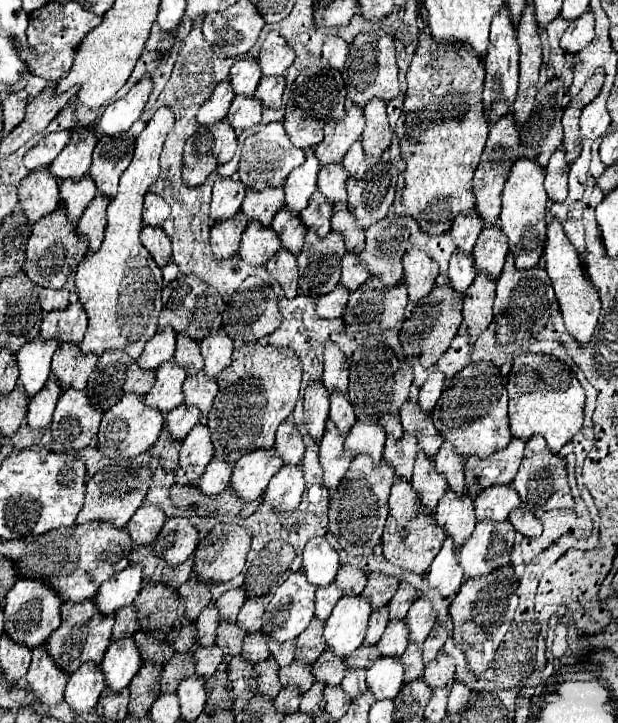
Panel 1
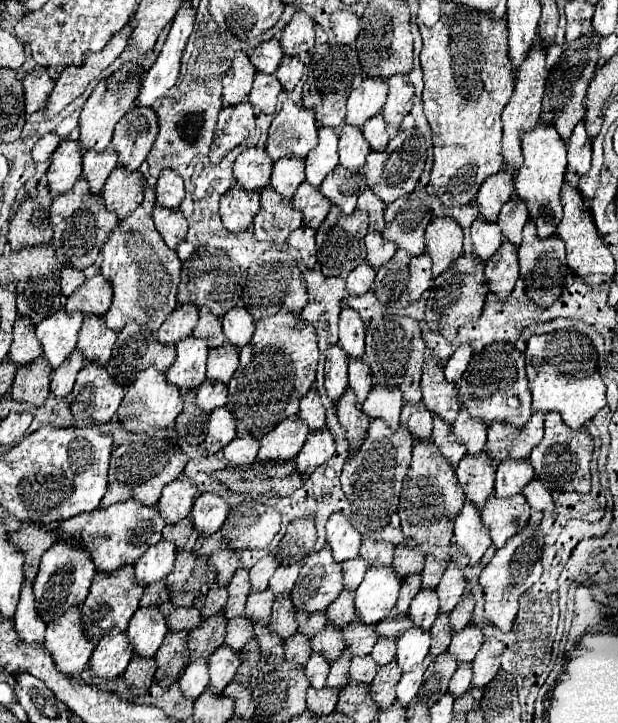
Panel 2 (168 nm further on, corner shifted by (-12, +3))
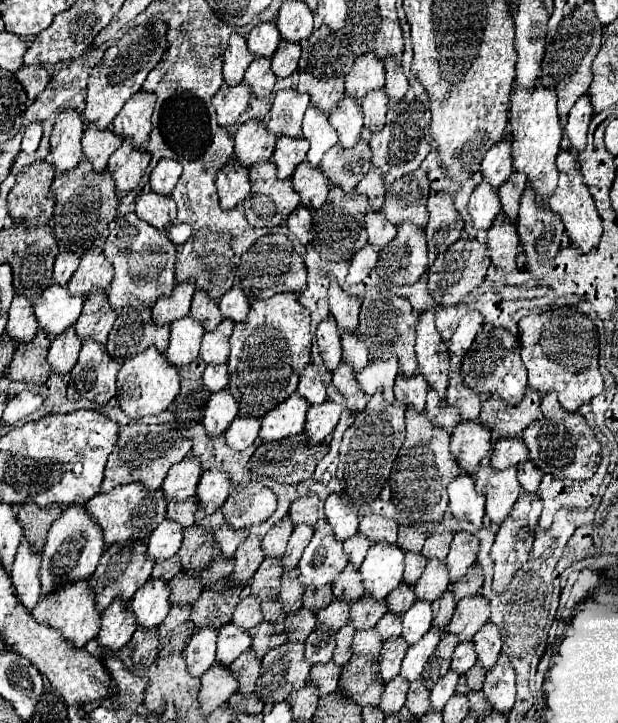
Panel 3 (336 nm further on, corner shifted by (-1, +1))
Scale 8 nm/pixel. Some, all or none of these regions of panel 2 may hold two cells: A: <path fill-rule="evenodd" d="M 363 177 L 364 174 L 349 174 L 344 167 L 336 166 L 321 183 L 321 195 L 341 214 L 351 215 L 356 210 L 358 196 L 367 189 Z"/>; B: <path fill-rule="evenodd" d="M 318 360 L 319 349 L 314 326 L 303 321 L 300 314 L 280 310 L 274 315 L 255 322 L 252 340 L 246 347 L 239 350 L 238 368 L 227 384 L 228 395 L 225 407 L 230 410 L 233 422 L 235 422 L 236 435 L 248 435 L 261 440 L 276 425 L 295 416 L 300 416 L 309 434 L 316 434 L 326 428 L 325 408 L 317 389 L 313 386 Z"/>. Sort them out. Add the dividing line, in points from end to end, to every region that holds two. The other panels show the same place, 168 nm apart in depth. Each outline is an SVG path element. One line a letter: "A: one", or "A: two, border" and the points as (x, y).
A: one
B: two, border (313, 387), (299, 401), (299, 415)

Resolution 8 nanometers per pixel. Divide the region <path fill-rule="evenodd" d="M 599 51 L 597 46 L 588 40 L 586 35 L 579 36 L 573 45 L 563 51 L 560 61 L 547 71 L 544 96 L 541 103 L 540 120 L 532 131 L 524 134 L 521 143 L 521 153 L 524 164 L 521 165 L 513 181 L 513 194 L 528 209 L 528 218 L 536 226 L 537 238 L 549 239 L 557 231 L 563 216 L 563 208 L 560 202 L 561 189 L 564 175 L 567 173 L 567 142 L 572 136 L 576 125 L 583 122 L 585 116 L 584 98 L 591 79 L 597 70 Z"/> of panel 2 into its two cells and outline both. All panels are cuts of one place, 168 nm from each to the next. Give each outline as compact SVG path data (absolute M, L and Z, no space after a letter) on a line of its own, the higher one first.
M582 35L575 40L573 45L565 48L560 61L547 71L539 122L553 127L564 142L568 142L576 125L583 122L585 116L584 98L597 70L598 62L599 51L597 51L597 46L589 41L586 35Z
M538 122L532 131L524 134L521 153L524 164L514 177L513 194L528 209L528 218L536 226L537 238L549 239L556 233L563 216L560 195L567 173L567 142L562 141L553 127Z

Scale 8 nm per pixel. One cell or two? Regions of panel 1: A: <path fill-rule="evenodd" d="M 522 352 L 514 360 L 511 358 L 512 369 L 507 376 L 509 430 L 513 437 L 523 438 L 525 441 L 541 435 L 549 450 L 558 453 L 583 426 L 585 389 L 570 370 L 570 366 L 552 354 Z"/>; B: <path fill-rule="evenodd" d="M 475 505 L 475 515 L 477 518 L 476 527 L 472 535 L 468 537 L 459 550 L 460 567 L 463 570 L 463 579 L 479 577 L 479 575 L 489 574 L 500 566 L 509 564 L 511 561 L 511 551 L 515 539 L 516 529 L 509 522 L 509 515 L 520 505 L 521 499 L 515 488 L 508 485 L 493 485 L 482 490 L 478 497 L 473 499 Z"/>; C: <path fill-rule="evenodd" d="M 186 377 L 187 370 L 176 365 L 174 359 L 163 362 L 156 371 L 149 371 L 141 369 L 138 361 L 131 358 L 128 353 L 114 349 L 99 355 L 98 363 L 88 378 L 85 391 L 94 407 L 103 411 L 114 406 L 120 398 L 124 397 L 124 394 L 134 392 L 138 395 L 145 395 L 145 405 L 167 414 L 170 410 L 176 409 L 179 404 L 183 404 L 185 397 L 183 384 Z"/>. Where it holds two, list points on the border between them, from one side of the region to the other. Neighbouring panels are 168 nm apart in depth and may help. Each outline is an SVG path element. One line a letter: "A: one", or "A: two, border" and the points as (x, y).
A: one
B: two, border (507, 520), (493, 521), (484, 519), (477, 521)
C: two, border (155, 371), (155, 379), (145, 395)

